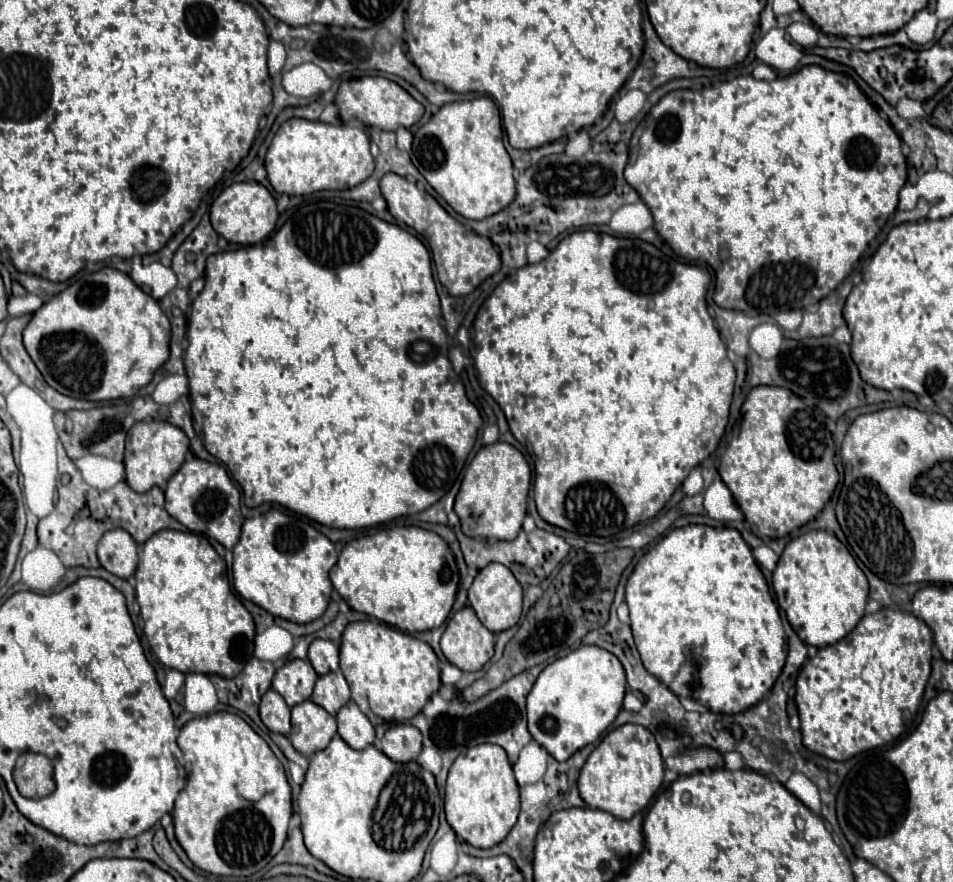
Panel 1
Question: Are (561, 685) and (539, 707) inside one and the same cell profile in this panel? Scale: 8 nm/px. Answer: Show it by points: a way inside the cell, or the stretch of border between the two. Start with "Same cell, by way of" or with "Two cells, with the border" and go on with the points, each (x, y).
Same cell, by way of (536, 703)

